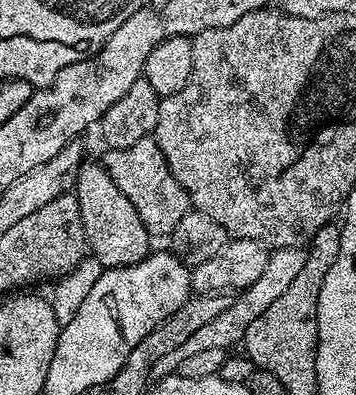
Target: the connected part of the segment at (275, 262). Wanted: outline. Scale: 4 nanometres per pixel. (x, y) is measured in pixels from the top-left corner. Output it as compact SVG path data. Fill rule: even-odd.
M301 246L272 249L269 253L267 270L263 270L262 276L256 282L251 282L251 286L247 286L244 292L234 295L227 310L223 310L223 314L219 314L214 320L207 322L207 326L203 326L197 333L191 334L191 338L187 338L187 342L183 342L183 346L178 346L177 349L170 350L164 358L159 358L159 362L155 362L154 377L174 375L177 367L198 350L228 349L229 344L240 345L247 334L247 326L251 326L251 322L255 322L255 318L259 318L259 314L263 314L263 310L267 310L291 287L291 281L298 276L303 266L305 254L306 249Z

